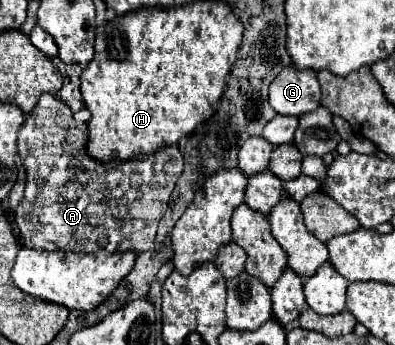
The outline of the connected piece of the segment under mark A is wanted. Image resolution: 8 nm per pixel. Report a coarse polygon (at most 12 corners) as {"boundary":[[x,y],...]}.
{"boundary":[[42,95],[18,135],[38,251],[146,251],[142,157],[100,163]]}

